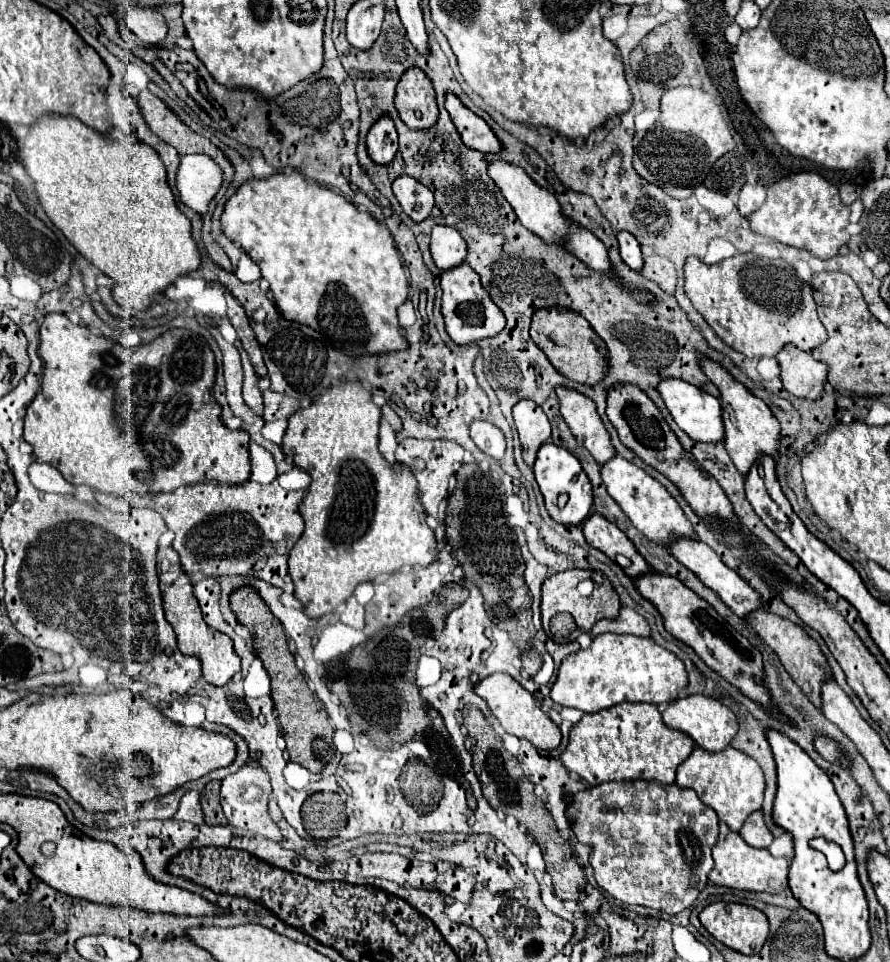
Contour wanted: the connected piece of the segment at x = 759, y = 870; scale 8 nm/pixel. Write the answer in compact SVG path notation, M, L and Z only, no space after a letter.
M723 821L719 823L721 833L717 845L713 847L713 861L715 867L709 873L709 883L731 887L731 889L745 889L745 891L767 891L767 893L781 893L789 887L787 871L789 863L785 857L773 857L767 849L757 849L745 843L737 831L731 831Z

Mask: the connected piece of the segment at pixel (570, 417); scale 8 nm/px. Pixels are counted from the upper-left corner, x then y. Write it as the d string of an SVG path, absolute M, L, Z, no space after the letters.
M557 387L557 397L561 405L561 415L575 435L577 443L583 445L599 465L611 461L617 451L611 445L611 437L597 413L595 403L589 397L565 387Z

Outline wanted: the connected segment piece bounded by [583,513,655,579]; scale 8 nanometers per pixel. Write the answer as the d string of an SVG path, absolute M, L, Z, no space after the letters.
M591 515L585 523L583 523L583 533L589 545L593 545L595 549L603 551L609 559L619 561L621 557L625 557L629 563L627 567L623 567L623 571L629 577L641 577L649 573L655 573L649 563L645 563L645 559L641 557L641 553L633 547L631 539L619 529L615 527L615 523L609 523L607 519L601 519L601 515Z

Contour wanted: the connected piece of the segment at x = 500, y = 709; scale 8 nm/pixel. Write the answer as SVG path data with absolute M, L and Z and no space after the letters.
M507 673L489 675L489 677L485 677L483 681L479 681L475 685L475 693L487 701L487 705L493 711L493 715L499 719L501 727L509 735L527 739L537 749L545 749L545 751L555 749L561 743L561 731L559 731L559 727L541 711L537 699L527 689L523 689L511 675L507 675Z

